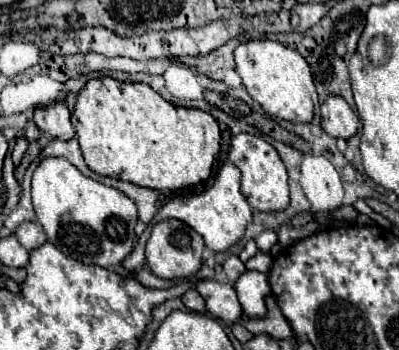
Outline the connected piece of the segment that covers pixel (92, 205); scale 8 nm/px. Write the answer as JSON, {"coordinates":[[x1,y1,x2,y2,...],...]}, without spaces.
{"coordinates":[[44,158,38,164,32,174,32,204,48,242,70,258,110,268,132,252,136,204,116,188,82,176,66,158]]}

